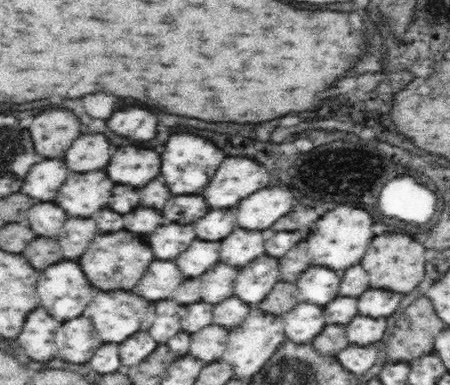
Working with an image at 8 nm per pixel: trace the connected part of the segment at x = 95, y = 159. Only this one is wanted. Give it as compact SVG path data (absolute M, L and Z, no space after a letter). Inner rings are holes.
M81 135L65 153L65 163L77 173L101 171L109 163L109 141L105 135Z

